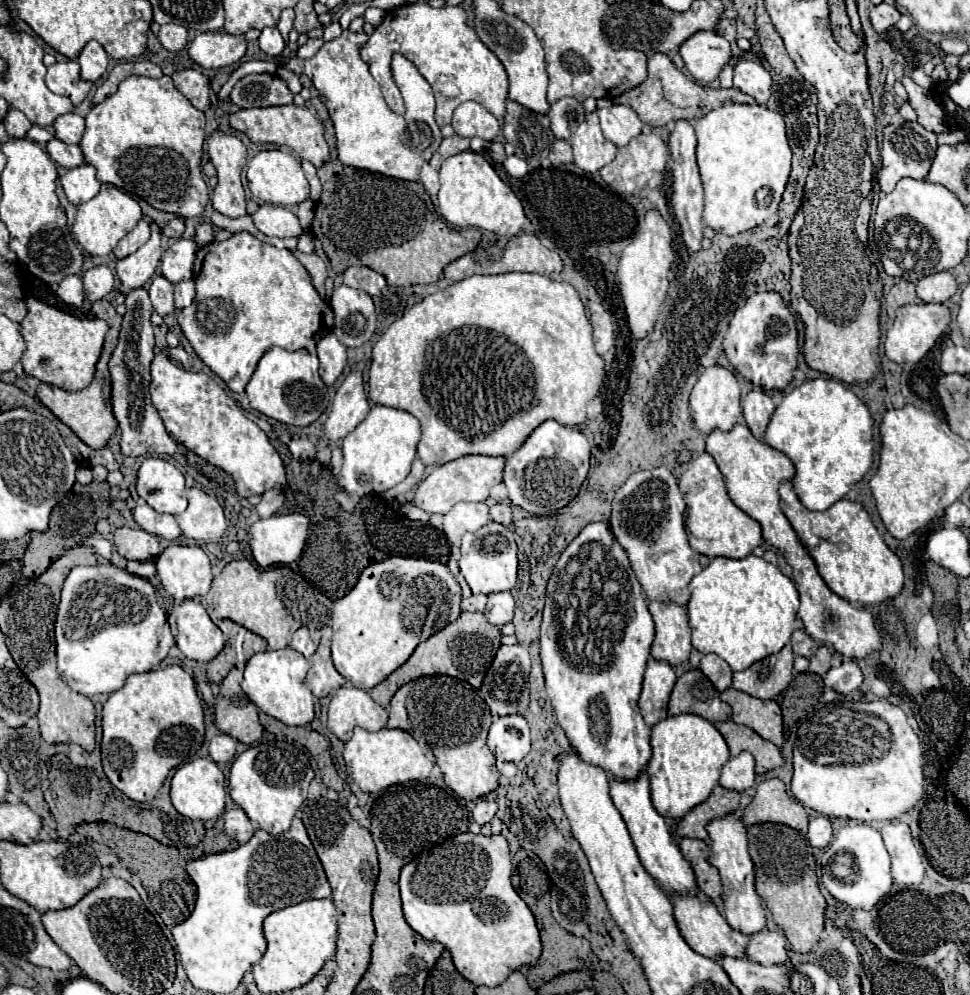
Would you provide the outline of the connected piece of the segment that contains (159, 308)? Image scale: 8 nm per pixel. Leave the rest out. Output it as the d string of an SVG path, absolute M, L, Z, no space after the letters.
M156 276L152 280L150 288L148 288L152 306L154 306L154 312L158 312L160 316L166 316L166 314L172 314L174 312L172 290L174 290L174 284L168 282L164 276Z

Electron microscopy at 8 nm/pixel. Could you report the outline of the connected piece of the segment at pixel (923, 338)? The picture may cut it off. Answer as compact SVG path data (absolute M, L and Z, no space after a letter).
M912 304L896 310L896 320L886 334L886 356L892 362L912 362L922 360L934 347L944 330L950 324L950 310L944 304Z

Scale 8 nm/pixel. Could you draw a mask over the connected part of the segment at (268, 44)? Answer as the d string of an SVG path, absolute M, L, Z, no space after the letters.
M276 26L264 28L262 34L260 34L260 38L258 38L258 42L260 42L262 52L266 52L268 56L280 56L282 50L286 48L286 42L284 42L284 38L282 38L282 34L278 32Z

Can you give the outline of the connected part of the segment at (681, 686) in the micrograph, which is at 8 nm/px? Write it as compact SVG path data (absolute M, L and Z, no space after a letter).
M690 670L678 678L670 696L668 712L672 716L692 712L704 716L708 722L728 720L732 714L730 706L720 700L720 692L700 670Z

